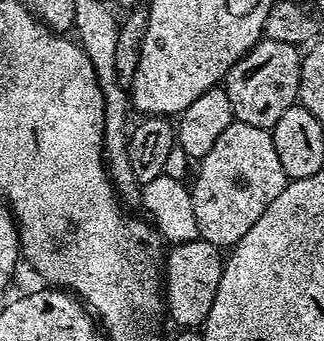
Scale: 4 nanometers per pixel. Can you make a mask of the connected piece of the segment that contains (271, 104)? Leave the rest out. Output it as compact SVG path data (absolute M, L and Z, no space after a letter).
M264 37L257 45L253 47L230 71L224 76L222 88L230 99L233 118L242 123L250 123L250 127L262 127L266 130L272 130L282 119L284 112L292 105L297 104L300 96L300 59L302 53L297 46L290 43L278 43L274 39Z

